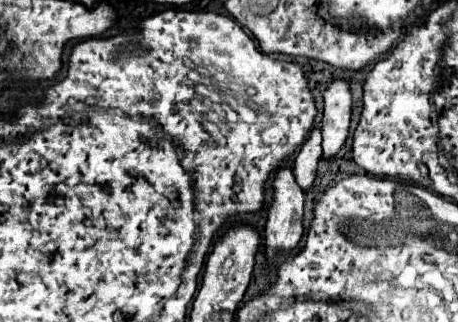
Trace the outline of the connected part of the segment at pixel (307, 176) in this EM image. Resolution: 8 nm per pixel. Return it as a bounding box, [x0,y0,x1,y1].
[293,125,321,193]

